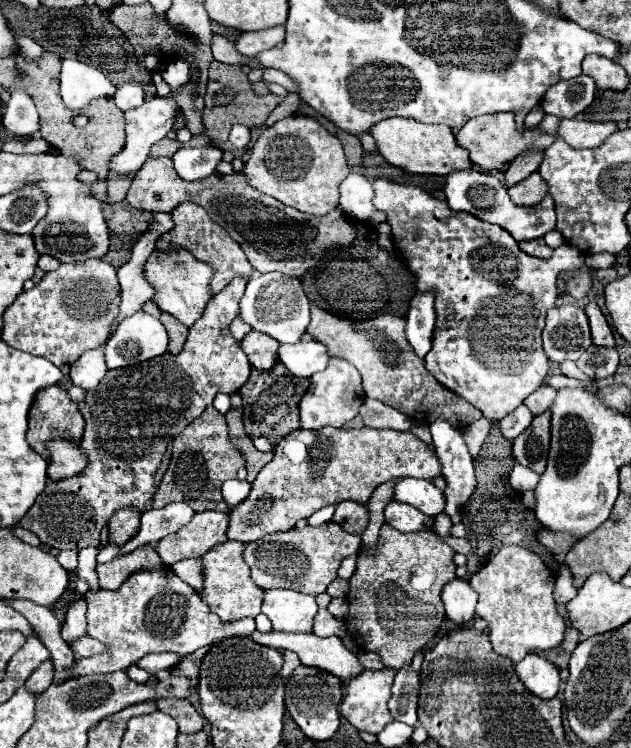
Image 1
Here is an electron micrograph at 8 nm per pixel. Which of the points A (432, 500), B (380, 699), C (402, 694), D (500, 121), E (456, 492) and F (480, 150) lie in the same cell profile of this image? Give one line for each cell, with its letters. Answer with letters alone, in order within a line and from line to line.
A
B
C
D F
E

